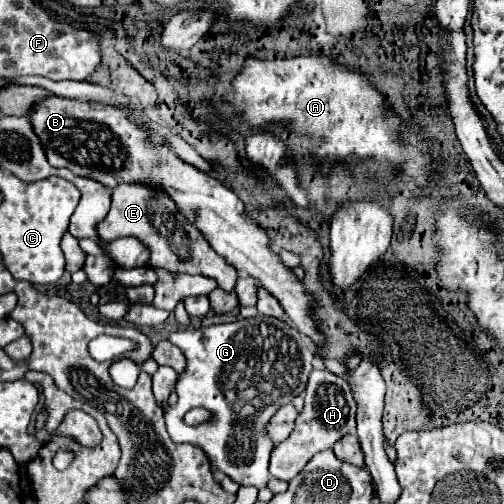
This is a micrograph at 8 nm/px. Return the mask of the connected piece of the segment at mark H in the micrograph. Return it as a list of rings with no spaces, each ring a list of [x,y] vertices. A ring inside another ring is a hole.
[[[317,369],[311,373],[305,389],[305,405],[299,417],[295,419],[297,431],[291,433],[283,443],[277,443],[271,451],[271,465],[269,473],[275,479],[291,481],[315,453],[323,449],[331,449],[347,433],[355,431],[355,399],[351,387],[337,375],[329,373],[327,369]]]

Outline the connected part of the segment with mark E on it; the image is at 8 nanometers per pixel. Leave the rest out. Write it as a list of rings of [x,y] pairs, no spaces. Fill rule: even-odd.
[[[117,185],[113,189],[113,203],[107,217],[97,225],[97,233],[101,237],[101,245],[107,241],[133,235],[151,249],[151,267],[163,267],[175,273],[189,273],[189,275],[205,275],[217,281],[217,287],[223,291],[233,291],[237,281],[237,271],[229,265],[223,257],[219,257],[205,237],[187,223],[181,215],[177,205],[167,199],[165,193],[159,193],[147,185]]]

